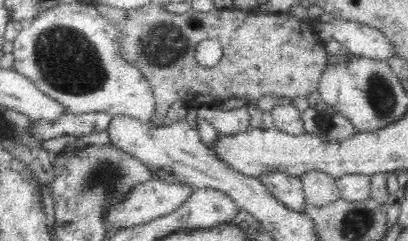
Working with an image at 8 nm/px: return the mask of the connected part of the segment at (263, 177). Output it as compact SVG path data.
M265 171L259 176L263 186L288 209L305 212L307 206L299 177L281 172Z

